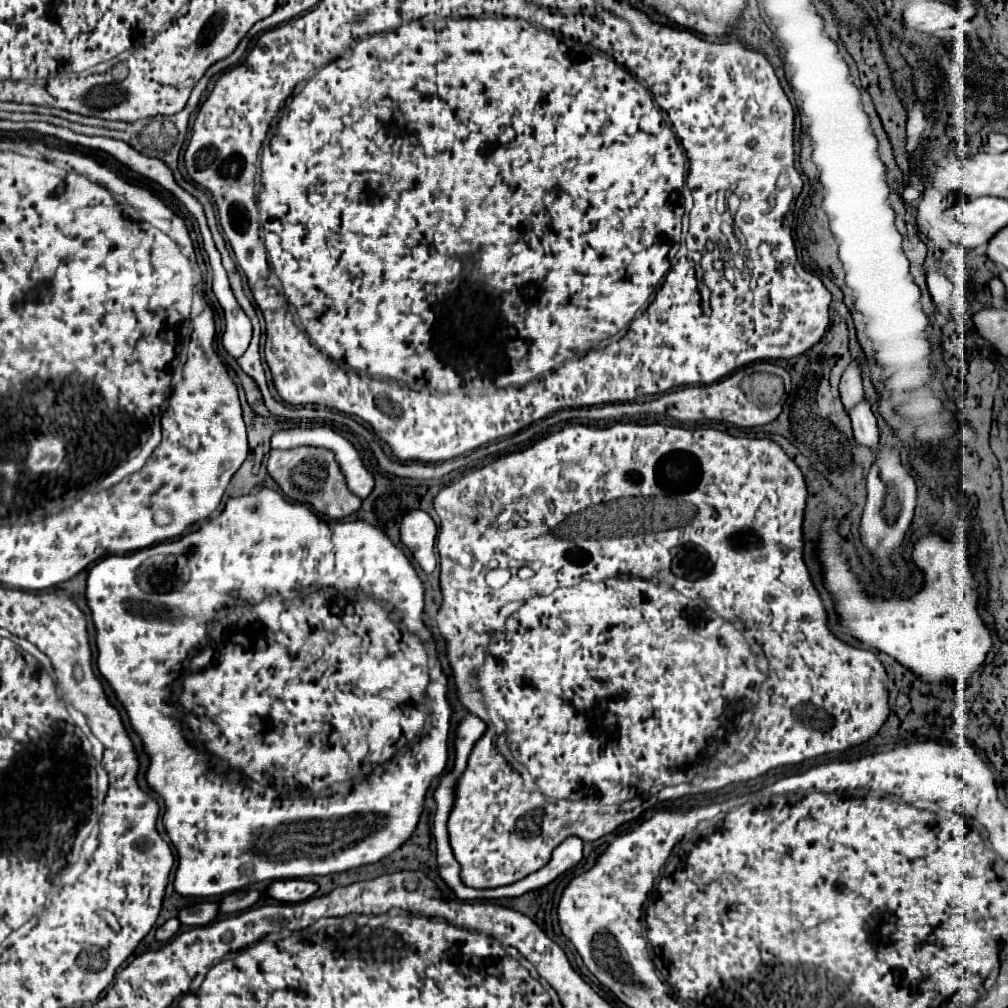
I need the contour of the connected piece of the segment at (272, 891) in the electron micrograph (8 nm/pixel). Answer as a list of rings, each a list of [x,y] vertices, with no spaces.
[[[279,880],[267,886],[267,896],[277,902],[303,902],[317,892],[317,884],[311,880]]]

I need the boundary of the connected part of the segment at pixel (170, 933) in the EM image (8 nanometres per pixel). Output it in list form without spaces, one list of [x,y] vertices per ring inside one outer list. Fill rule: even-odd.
[[[171,918],[171,920],[167,920],[163,926],[157,928],[155,938],[157,938],[159,942],[167,942],[167,940],[171,940],[179,930],[181,930],[181,922],[179,922],[177,918]]]

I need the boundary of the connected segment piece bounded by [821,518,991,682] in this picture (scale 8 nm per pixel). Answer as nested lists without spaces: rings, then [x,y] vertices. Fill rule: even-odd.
[[[833,518],[823,522],[821,560],[823,566],[827,566],[825,584],[837,602],[843,630],[865,642],[869,648],[887,652],[925,682],[939,682],[953,676],[967,680],[971,672],[983,664],[985,654],[991,648],[989,630],[983,626],[977,614],[977,582],[967,568],[967,544],[945,542],[935,534],[919,540],[913,550],[913,562],[925,574],[925,588],[907,600],[881,600],[867,598],[863,594],[857,576],[849,570],[847,560],[841,554],[841,536],[837,526],[839,522]],[[947,568],[953,574],[953,588],[941,588],[941,574],[947,576]]]

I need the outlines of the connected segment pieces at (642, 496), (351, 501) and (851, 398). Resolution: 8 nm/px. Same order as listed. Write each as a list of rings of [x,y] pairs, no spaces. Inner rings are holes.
[[[619,421],[614,423],[614,426],[606,428],[569,423],[561,430],[551,434],[549,438],[531,446],[529,450],[498,457],[481,469],[463,476],[459,482],[445,486],[435,496],[433,508],[441,520],[441,530],[437,536],[437,552],[439,552],[439,566],[441,566],[439,584],[441,584],[441,594],[443,594],[443,602],[437,612],[437,626],[439,626],[441,638],[445,642],[445,654],[447,654],[447,660],[449,660],[453,676],[455,676],[459,702],[463,704],[465,710],[469,710],[471,714],[475,714],[487,722],[487,732],[473,746],[473,750],[469,754],[467,768],[461,774],[459,782],[455,784],[455,802],[453,802],[453,810],[451,810],[451,816],[447,822],[451,850],[455,854],[455,860],[461,864],[461,882],[465,886],[483,890],[483,888],[499,888],[499,886],[513,884],[513,882],[533,874],[535,870],[543,868],[549,862],[551,852],[569,836],[579,836],[583,842],[593,842],[597,838],[603,838],[605,834],[611,834],[623,822],[637,818],[643,810],[655,806],[657,802],[671,800],[671,798],[677,800],[681,796],[693,796],[693,794],[719,792],[727,784],[747,782],[747,780],[767,774],[771,770],[769,766],[775,766],[775,768],[787,766],[787,764],[791,766],[791,764],[799,764],[803,760],[809,760],[809,758],[815,758],[821,754],[845,752],[845,750],[851,750],[853,746],[865,744],[869,738],[873,738],[881,730],[881,726],[887,722],[887,716],[891,712],[889,698],[887,698],[887,686],[885,686],[887,672],[885,672],[883,664],[879,662],[877,654],[873,654],[871,650],[851,648],[849,644],[839,640],[827,626],[827,608],[823,606],[823,600],[821,600],[821,596],[811,580],[809,568],[803,560],[803,548],[805,548],[803,518],[805,518],[805,508],[807,508],[807,496],[809,496],[809,492],[805,486],[803,472],[799,470],[795,460],[789,458],[783,452],[783,448],[779,448],[779,444],[775,444],[773,440],[735,438],[735,436],[729,436],[725,432],[719,432],[719,430],[709,427],[685,430],[681,426],[680,428],[678,426],[663,426],[658,423],[653,426],[639,426],[639,424]],[[621,498],[639,498],[639,502],[641,502],[639,508],[643,508],[643,510],[609,510],[607,508],[607,504],[613,504],[615,500],[621,500]],[[503,510],[511,510],[513,514],[517,514],[517,516],[511,516],[513,520],[521,520],[521,524],[525,522],[521,526],[521,528],[525,528],[525,532],[521,532],[521,534],[525,534],[527,546],[529,546],[529,538],[531,538],[533,563],[535,564],[529,568],[545,570],[545,574],[549,572],[549,568],[557,568],[557,566],[561,570],[563,568],[577,570],[577,574],[591,574],[591,570],[599,570],[601,578],[597,578],[593,582],[581,580],[577,586],[557,588],[551,594],[537,594],[537,596],[529,598],[517,612],[513,612],[507,618],[507,622],[503,622],[503,624],[493,622],[495,614],[501,608],[501,592],[489,588],[487,582],[483,582],[483,578],[489,570],[489,566],[485,566],[487,564],[485,558],[489,556],[489,548],[487,548],[485,540],[487,540],[487,534],[493,532],[491,528]],[[733,542],[737,542],[741,548],[745,548],[747,556],[733,556]],[[621,572],[633,572],[635,578],[611,577],[619,576]],[[651,580],[653,582],[657,580],[663,584],[653,584]],[[693,596],[707,598],[709,606],[723,618],[717,616],[707,606],[707,600],[693,598]],[[735,624],[739,628],[743,626],[749,642],[745,640],[743,632],[735,628]],[[489,716],[493,722],[495,722],[495,718],[501,718],[505,722],[507,744],[509,744],[511,756],[527,768],[527,772],[531,774],[531,778],[539,790],[525,792],[521,776],[515,770],[511,770],[511,766],[505,762],[505,758],[495,750]],[[748,723],[753,723],[757,732],[752,734],[753,730],[748,729]],[[579,798],[593,798],[597,804],[617,804],[617,806],[623,804],[623,806],[621,808],[605,806],[599,812],[575,814],[573,802],[567,802],[567,800],[579,800]]]
[[[323,448],[271,450],[267,472],[279,484],[279,488],[289,500],[307,502],[307,506],[311,506],[321,516],[327,516],[329,520],[341,520],[357,512],[361,506],[361,500],[347,490],[345,478],[333,458],[333,452],[329,450],[323,450]]]
[[[851,362],[849,368],[845,370],[841,384],[839,384],[839,394],[841,394],[841,404],[845,412],[851,412],[851,406],[863,398],[863,384],[861,384],[861,370],[857,362]]]

